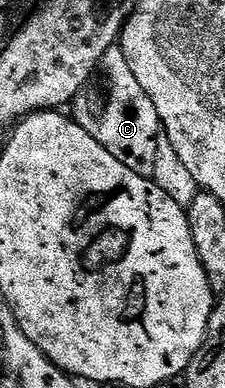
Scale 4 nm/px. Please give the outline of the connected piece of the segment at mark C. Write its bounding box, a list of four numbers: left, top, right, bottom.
[70,44,162,179]

